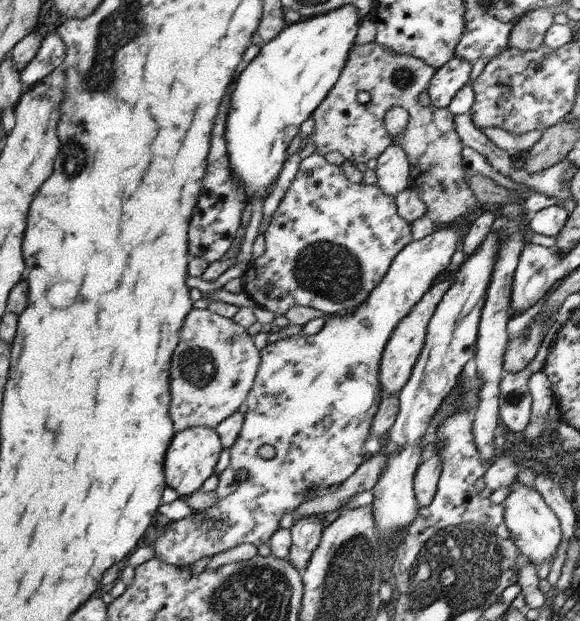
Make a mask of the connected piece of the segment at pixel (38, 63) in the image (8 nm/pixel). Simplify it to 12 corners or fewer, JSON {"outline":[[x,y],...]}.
{"outline":[[60,35],[46,36],[20,81],[24,91],[63,63],[66,45]]}

